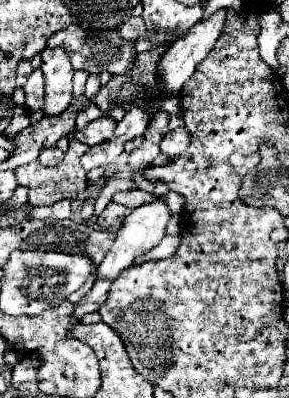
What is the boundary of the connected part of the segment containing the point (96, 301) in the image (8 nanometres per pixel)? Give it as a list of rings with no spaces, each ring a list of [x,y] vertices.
[[[97,279],[95,285],[93,285],[93,289],[91,289],[91,291],[77,303],[75,315],[81,319],[85,313],[93,313],[93,311],[97,311],[97,309],[105,303],[105,299],[107,299],[109,285],[111,285],[111,281],[107,281],[107,279]]]

